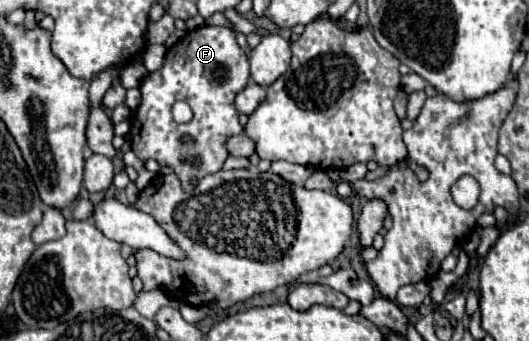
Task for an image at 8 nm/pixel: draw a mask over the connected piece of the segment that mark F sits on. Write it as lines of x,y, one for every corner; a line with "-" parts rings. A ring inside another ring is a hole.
202,26
194,34
184,36
166,52
162,68
150,72
140,84
142,102
132,118
128,136
134,154
140,160
152,158
160,166
172,166
174,170
202,170
202,178
218,172
228,156
224,140
242,132
234,96
248,84
248,80
248,58
236,44
236,34
230,28
-
176,100
190,104
194,118
188,124
174,122
172,106
-
184,134
190,134
194,142
182,144
180,138
-
194,158
200,160
198,166
192,164

